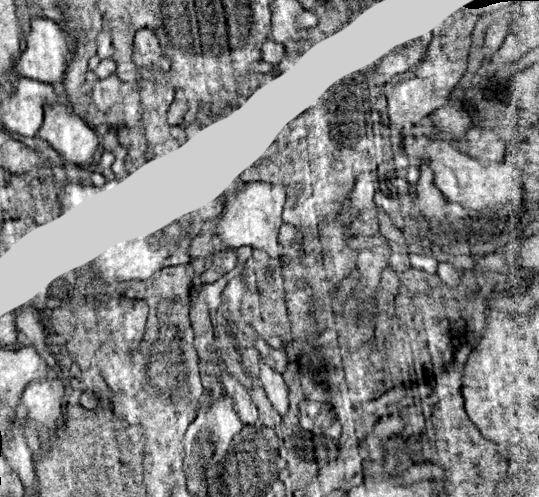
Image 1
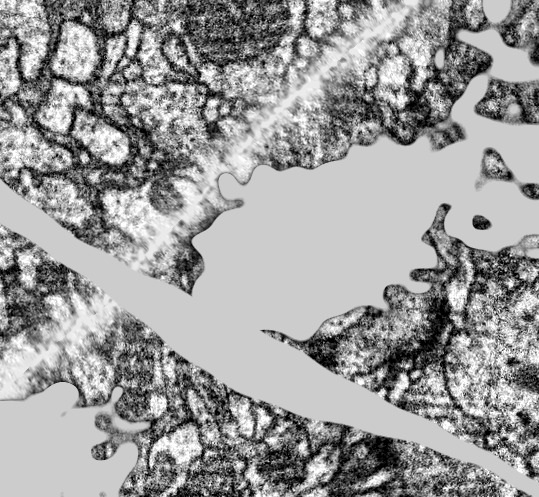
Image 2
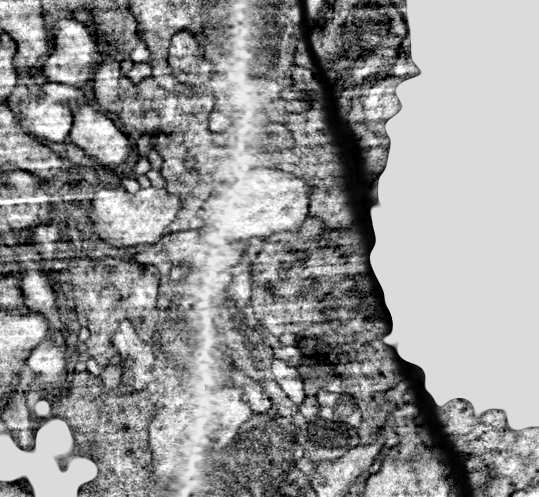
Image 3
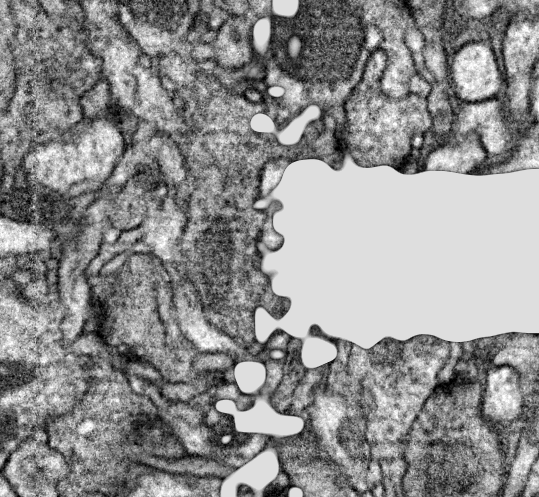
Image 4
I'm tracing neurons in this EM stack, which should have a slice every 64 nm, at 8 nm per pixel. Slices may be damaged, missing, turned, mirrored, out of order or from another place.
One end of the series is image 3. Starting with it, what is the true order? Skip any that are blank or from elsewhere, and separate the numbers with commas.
3, 1, 2, 4

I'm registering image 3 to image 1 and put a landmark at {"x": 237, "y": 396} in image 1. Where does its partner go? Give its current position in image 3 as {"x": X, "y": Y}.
{"x": 247, "y": 388}

